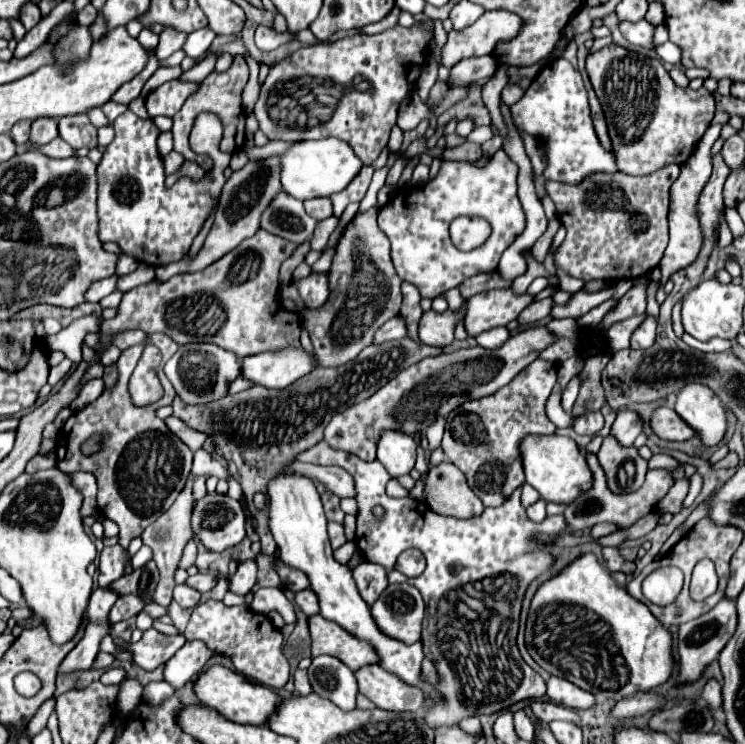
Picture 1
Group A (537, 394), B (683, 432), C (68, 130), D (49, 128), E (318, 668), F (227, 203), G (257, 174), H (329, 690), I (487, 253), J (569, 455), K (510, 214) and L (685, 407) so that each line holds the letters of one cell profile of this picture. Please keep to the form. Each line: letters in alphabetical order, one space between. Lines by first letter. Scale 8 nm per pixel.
A
B
C
D
E H
F G
I K
J
L

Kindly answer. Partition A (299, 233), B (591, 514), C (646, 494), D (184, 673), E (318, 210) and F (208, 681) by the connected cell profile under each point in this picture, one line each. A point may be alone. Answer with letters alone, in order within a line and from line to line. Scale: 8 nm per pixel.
A
B C
D
E
F

